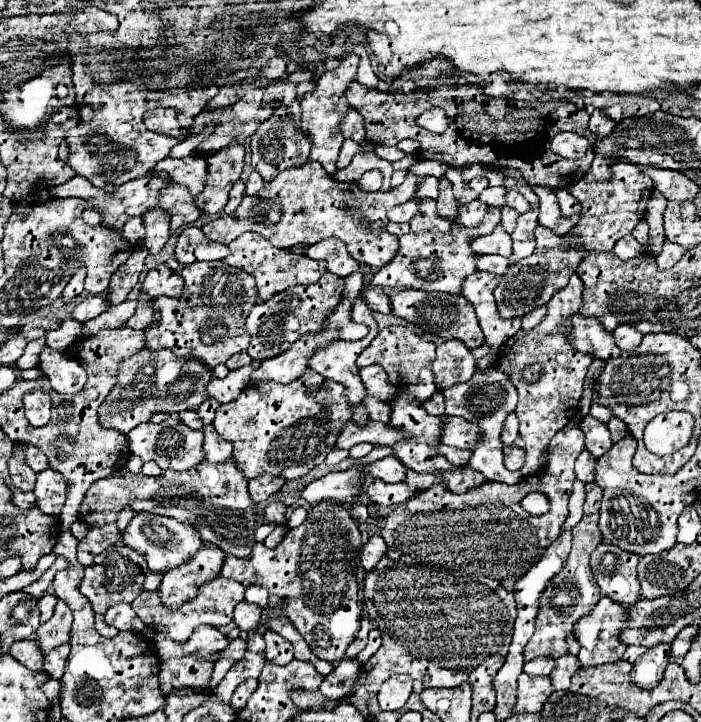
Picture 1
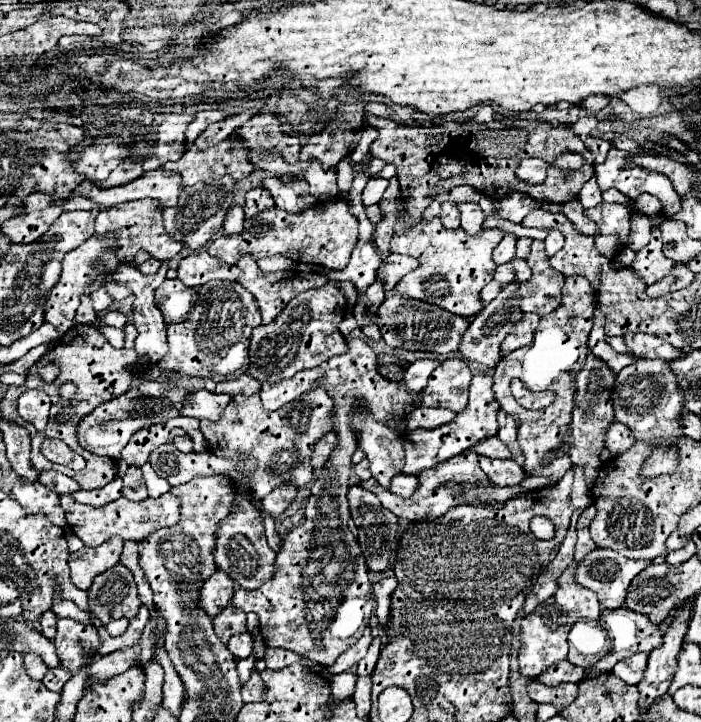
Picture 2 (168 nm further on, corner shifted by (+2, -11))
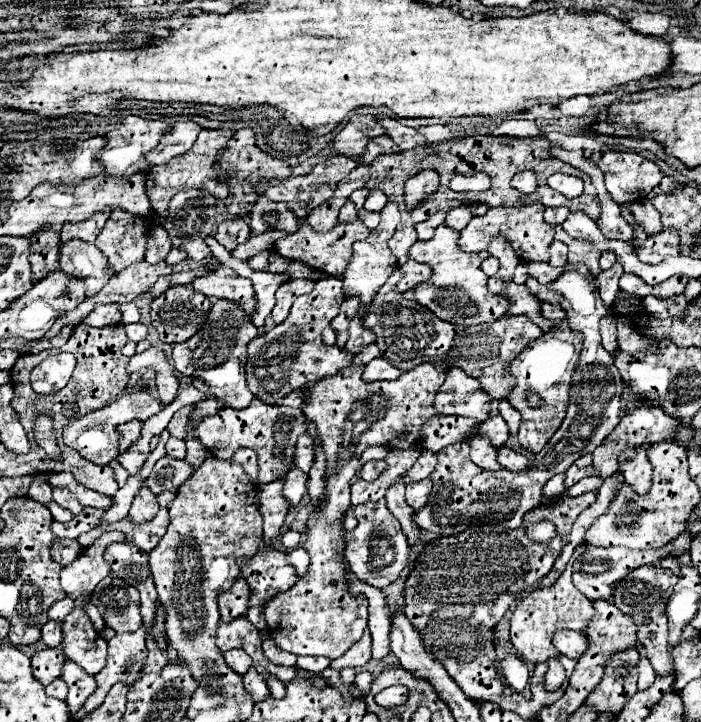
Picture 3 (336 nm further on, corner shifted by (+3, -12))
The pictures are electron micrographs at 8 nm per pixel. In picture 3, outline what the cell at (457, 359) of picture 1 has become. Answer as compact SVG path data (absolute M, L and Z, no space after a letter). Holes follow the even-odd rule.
M461 368L447 370L445 382L435 398L435 408L439 414L457 414L481 422L491 412L489 394L485 394L481 384Z

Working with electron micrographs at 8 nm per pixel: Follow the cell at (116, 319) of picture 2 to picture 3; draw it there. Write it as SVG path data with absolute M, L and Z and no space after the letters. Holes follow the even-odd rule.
M139 322L137 324L123 324L123 328L125 328L127 338L133 340L133 342L139 342L139 340L147 338L147 326L143 326Z

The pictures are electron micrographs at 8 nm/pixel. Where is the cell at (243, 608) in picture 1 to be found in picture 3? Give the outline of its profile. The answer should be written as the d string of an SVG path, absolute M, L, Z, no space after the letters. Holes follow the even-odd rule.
M231 648L229 652L223 652L223 658L225 658L225 662L229 664L229 668L233 668L237 674L245 674L247 670L249 670L249 666L251 666L251 660L249 660L249 656L247 656L247 652L241 652L241 648Z

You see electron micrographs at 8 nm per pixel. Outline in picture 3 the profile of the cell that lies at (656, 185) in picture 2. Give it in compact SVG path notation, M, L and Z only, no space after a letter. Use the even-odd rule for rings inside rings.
M607 150L597 162L605 176L605 188L617 204L645 200L664 174L656 163L637 152Z

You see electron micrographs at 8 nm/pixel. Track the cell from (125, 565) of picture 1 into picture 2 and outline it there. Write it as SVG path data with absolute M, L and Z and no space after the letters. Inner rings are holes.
M122 563L114 565L110 571L98 575L88 591L90 611L102 619L102 623L110 623L112 619L132 619L138 615L140 599L134 587L134 579Z

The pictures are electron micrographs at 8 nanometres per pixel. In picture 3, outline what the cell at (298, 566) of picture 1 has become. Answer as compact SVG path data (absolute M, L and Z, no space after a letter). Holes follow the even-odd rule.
M425 362L419 364L417 368L401 374L393 382L365 382L361 378L365 366L363 364L347 364L343 372L337 372L337 376L327 376L325 380L317 380L317 384L307 384L303 390L303 414L307 420L311 420L317 426L317 434L321 436L323 442L323 452L327 458L327 468L325 468L325 498L321 504L309 514L307 520L307 534L303 548L311 556L311 564L307 568L305 576L299 576L297 582L285 590L273 596L265 606L265 620L267 620L267 630L269 636L275 640L277 648L283 652L291 652L297 656L325 656L325 658L339 658L343 656L351 644L355 644L363 630L367 628L367 604L365 596L353 596L347 588L347 564L345 564L345 528L343 528L343 518L347 508L351 506L349 502L349 486L351 478L355 476L359 468L359 458L365 448L369 446L389 446L389 448L409 448L419 442L421 438L421 424L429 418L435 416L437 412L433 410L433 398L439 390L439 386L445 380L445 372L439 372L435 364Z

